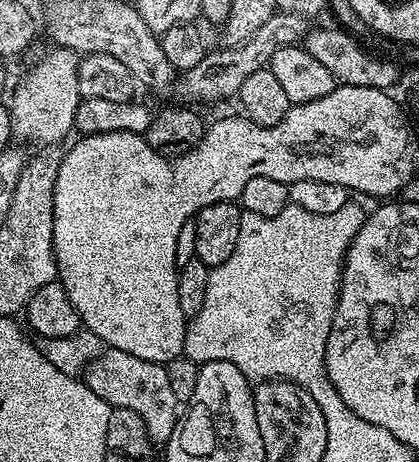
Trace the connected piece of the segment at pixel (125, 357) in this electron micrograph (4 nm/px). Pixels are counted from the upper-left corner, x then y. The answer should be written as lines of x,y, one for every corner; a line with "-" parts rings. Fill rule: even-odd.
112,347
103,349
85,368
82,379
97,397
104,398
111,407
136,410
148,426
151,443
164,444
178,425
178,398
174,384
162,364
148,362
127,351

